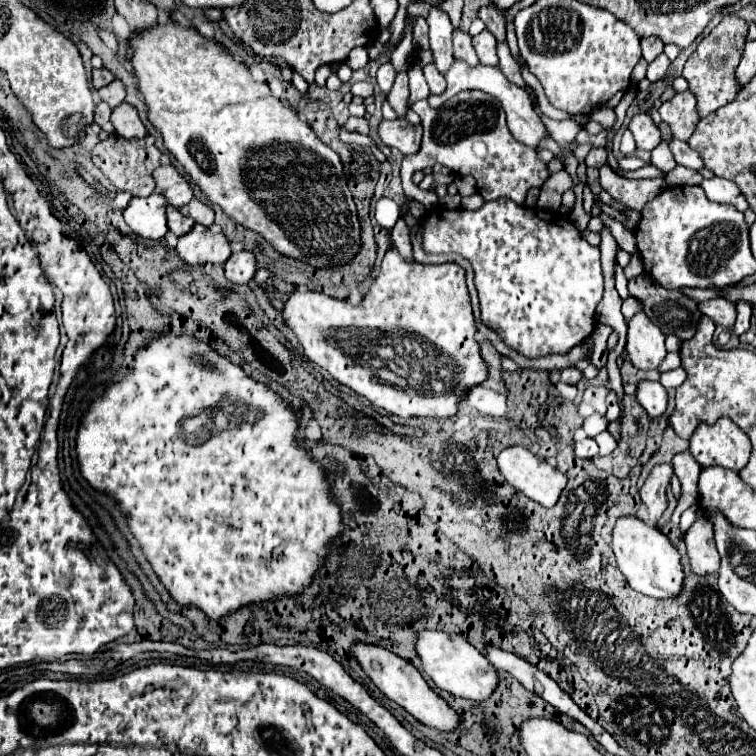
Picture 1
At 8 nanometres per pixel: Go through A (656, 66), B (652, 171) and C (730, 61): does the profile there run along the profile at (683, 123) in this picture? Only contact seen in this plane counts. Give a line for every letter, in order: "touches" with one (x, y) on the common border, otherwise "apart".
A: apart
B: apart
C: touches (695, 103)

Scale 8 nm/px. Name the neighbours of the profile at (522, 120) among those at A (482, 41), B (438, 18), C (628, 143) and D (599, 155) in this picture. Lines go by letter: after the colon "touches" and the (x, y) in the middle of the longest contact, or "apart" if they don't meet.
A: touches (488, 65)
B: touches (449, 67)
C: apart
D: apart

